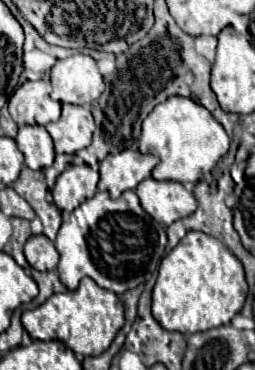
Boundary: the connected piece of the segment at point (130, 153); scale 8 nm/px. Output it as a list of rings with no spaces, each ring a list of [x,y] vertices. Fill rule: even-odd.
[[[126,148],[117,154],[109,154],[101,162],[99,190],[107,190],[111,198],[119,198],[125,190],[135,188],[141,180],[151,176],[159,158],[153,154],[141,154],[136,148]]]

